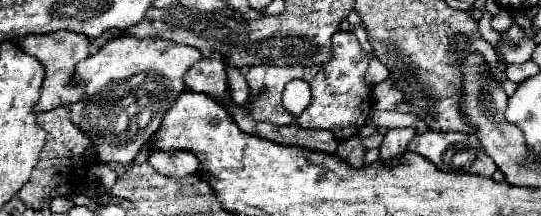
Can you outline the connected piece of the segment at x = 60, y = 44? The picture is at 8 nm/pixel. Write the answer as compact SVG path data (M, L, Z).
M59 31L59 33L47 33L47 35L27 35L27 37L21 37L17 43L19 47L23 47L27 55L33 55L35 59L39 59L47 69L41 97L35 105L35 111L47 111L57 105L71 105L83 97L83 87L73 85L75 65L89 57L89 47L91 47L91 41L83 33Z

